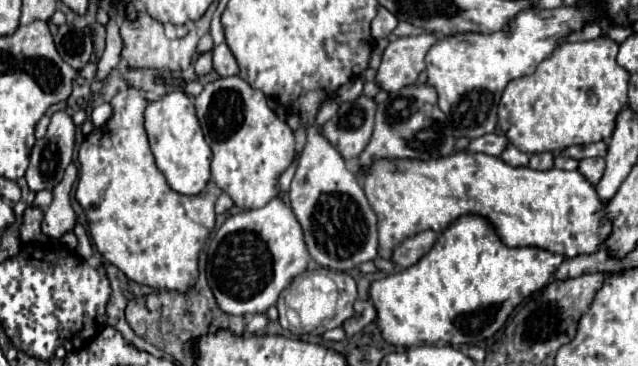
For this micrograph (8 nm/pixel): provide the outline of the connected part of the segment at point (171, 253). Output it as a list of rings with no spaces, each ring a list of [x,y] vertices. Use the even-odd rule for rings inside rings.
[[[139,90],[117,92],[111,100],[113,116],[107,124],[93,130],[83,138],[77,162],[79,162],[79,182],[77,182],[77,200],[83,206],[89,220],[89,234],[103,258],[117,266],[129,280],[145,284],[157,290],[175,290],[185,294],[197,282],[197,256],[205,240],[215,228],[215,200],[221,194],[213,180],[207,182],[205,190],[197,196],[183,196],[169,188],[165,176],[155,166],[155,158],[149,150],[149,142],[143,130],[143,110],[147,98]]]

